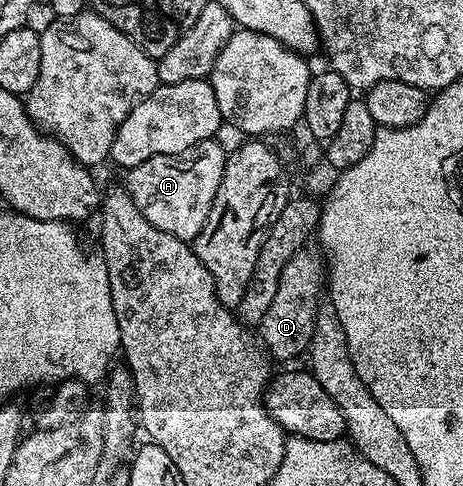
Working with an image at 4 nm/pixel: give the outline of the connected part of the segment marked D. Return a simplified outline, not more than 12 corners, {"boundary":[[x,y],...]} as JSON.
{"boundary":[[324,258],[288,260],[260,327],[271,359],[310,349]]}

